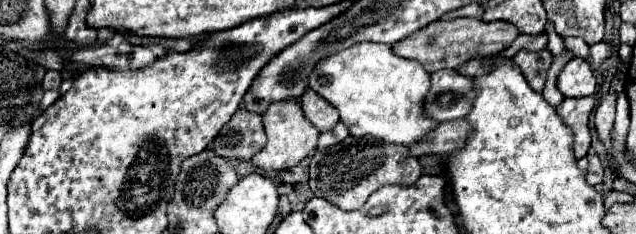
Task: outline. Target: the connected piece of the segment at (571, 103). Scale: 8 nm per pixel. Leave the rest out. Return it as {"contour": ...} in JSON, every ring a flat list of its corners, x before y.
{"contour":[[565,98,557,106,557,114,563,118,567,126,575,132,575,158,583,158,591,146,591,132,589,132,589,114,595,108,595,98]]}

